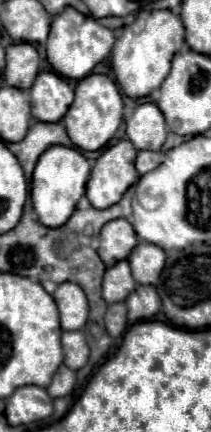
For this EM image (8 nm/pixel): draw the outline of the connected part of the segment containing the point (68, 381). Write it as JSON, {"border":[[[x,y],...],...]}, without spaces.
{"border":[[[60,365],[48,387],[48,393],[50,393],[50,397],[64,397],[64,395],[72,393],[74,383],[76,383],[76,373],[72,369],[68,369],[66,365]]]}

